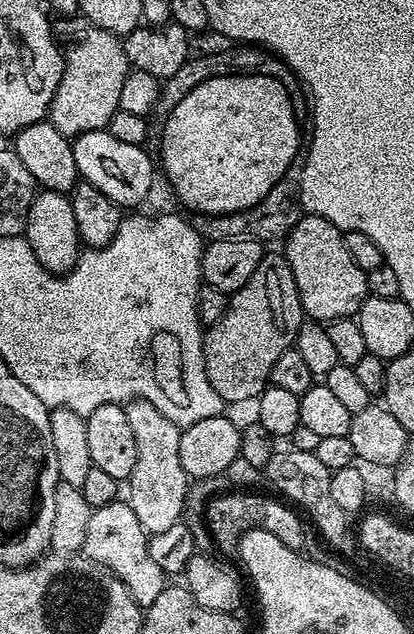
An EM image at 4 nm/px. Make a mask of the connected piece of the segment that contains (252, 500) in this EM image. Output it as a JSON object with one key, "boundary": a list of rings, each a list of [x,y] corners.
{"boundary":[[[254,491],[229,492],[231,493],[223,493],[220,497],[213,498],[207,505],[207,529],[221,552],[234,554],[239,547],[239,536],[250,529],[270,531],[277,535],[277,539],[281,539],[285,547],[296,551],[302,550],[303,536],[306,535],[308,526],[290,504],[284,503],[278,496],[262,497],[259,493],[253,493]]]}

